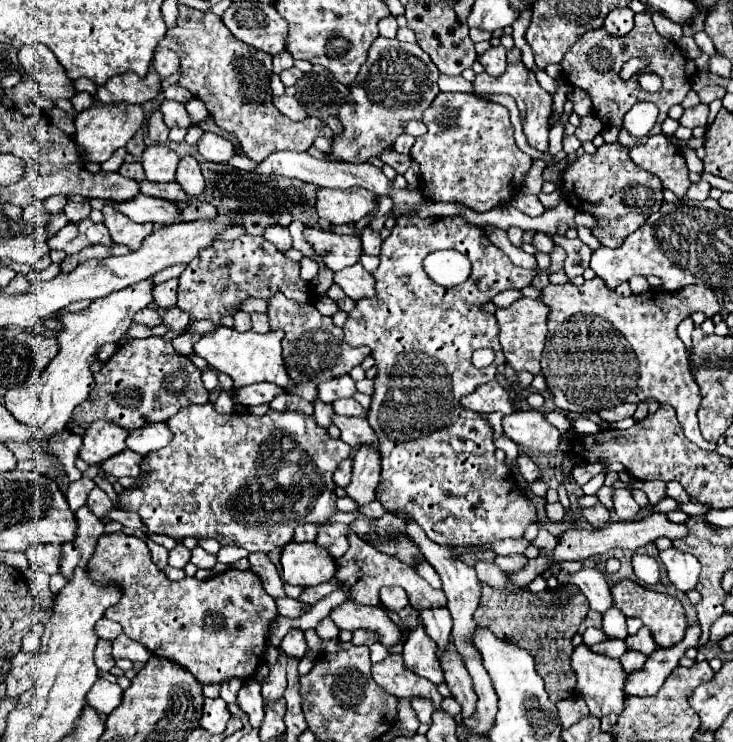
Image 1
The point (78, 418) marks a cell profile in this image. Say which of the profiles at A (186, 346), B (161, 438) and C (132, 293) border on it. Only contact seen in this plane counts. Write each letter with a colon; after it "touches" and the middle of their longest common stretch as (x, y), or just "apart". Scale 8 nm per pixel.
A: touches (176, 350)
B: touches (147, 423)
C: touches (82, 401)

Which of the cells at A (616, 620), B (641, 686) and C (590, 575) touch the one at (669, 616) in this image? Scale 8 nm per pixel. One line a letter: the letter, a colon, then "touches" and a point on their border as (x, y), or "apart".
A: touches (620, 609)
B: touches (675, 643)
C: touches (611, 594)

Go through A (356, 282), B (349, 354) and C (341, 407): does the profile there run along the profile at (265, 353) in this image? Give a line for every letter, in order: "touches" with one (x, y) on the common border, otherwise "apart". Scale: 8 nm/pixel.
A: apart
B: touches (282, 355)
C: apart

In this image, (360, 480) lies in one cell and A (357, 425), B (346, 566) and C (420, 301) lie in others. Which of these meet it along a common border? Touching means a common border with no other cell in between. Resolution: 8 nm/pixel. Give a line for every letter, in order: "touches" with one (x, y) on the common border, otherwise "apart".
A: touches (370, 445)
B: apart
C: touches (379, 475)

